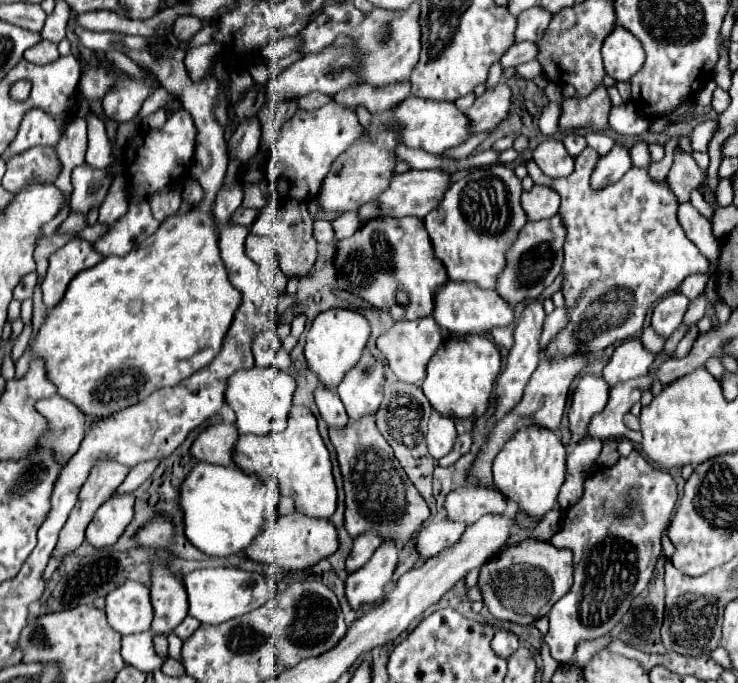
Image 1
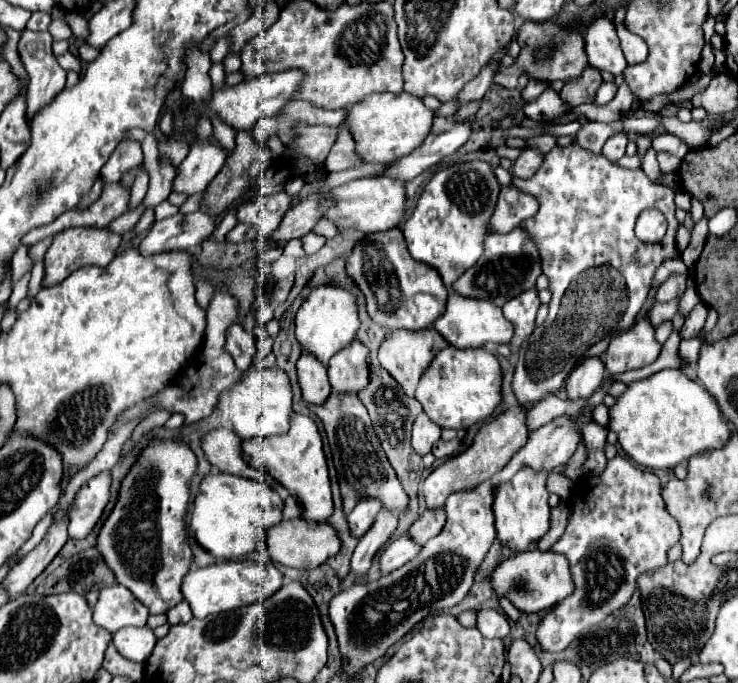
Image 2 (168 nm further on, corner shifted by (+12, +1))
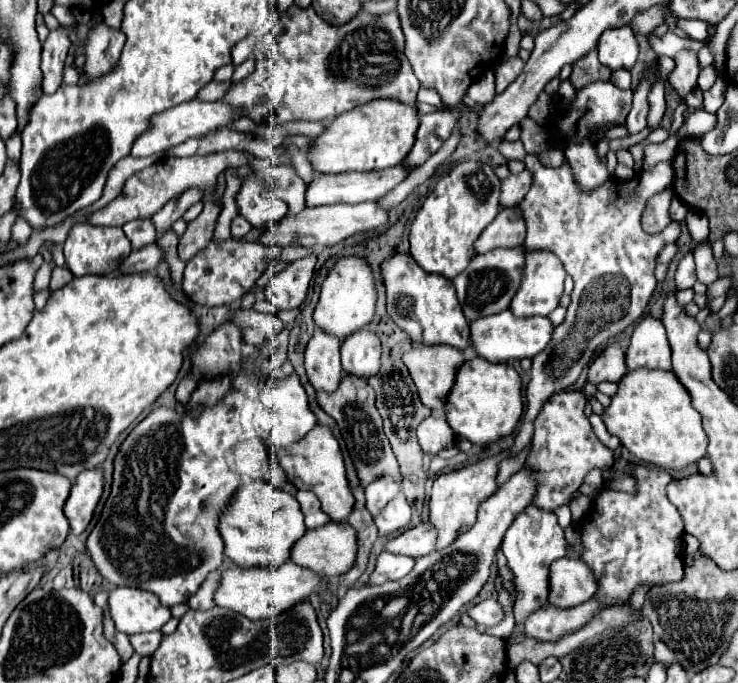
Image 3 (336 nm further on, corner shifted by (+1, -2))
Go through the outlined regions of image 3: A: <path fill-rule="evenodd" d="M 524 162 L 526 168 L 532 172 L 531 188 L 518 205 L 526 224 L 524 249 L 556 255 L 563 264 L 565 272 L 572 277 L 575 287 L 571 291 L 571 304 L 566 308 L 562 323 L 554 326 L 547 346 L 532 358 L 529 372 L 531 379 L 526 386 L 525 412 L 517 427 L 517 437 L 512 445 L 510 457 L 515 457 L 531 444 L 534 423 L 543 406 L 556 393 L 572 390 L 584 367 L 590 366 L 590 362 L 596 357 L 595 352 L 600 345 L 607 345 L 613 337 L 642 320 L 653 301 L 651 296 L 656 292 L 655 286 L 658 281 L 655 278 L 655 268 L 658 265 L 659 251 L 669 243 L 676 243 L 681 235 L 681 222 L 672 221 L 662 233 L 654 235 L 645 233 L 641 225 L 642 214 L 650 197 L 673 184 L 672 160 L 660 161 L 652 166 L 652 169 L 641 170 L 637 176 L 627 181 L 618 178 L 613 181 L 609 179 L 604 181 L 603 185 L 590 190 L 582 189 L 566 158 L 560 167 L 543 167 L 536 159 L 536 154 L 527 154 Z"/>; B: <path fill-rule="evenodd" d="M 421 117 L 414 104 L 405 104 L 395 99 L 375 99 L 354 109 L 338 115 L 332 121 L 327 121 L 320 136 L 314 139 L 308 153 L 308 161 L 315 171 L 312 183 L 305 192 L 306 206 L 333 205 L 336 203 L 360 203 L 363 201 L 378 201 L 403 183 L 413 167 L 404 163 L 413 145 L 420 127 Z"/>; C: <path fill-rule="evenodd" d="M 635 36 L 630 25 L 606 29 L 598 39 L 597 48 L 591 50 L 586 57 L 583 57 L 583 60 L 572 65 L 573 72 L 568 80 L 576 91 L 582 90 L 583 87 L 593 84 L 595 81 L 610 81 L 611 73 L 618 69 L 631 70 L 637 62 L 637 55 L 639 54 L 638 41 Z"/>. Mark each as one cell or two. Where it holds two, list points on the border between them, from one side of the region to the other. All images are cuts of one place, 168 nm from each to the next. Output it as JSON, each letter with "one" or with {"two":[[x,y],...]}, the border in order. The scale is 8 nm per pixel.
{"A":"one","B":{"two":[[403,162],[386,168],[368,171],[316,173]]},"C":{"two":[[596,49],[597,59],[612,71]]}}

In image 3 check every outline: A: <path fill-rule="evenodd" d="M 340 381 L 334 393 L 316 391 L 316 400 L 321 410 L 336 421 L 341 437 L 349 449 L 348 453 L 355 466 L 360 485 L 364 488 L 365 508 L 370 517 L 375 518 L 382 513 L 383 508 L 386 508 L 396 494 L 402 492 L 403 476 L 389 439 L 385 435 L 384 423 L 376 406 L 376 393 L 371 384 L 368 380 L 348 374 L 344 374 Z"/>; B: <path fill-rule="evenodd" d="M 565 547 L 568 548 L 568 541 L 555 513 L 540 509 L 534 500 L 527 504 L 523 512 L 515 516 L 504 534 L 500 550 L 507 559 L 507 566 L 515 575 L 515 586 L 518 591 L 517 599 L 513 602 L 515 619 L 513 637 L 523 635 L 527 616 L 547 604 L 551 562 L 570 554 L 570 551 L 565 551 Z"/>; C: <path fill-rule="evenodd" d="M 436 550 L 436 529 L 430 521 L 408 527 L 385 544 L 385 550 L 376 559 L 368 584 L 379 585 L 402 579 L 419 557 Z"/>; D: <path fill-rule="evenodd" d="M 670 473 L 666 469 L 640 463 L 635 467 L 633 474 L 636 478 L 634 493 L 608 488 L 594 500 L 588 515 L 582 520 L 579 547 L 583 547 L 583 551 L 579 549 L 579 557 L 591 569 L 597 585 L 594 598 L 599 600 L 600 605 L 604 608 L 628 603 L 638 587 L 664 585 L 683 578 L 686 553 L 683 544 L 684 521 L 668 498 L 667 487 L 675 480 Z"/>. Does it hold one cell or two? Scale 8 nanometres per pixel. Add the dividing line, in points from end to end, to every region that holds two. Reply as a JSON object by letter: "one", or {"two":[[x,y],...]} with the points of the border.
{"A":{"two":[[401,484],[388,475],[384,475],[373,480],[364,488]]},"B":"one","C":{"two":[[385,550],[398,554],[407,554],[416,559]]},"D":"one"}

